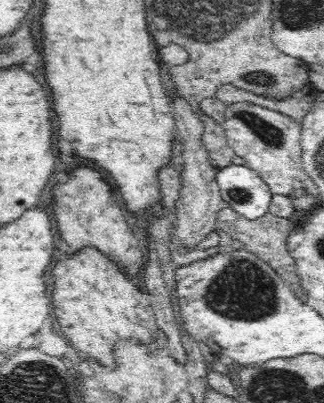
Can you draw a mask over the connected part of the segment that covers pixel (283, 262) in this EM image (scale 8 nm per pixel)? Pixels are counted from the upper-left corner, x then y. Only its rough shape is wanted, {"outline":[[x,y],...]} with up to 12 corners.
{"outline":[[232,207],[218,210],[215,228],[290,285],[298,283],[287,250],[297,228],[264,214],[254,221]]}

